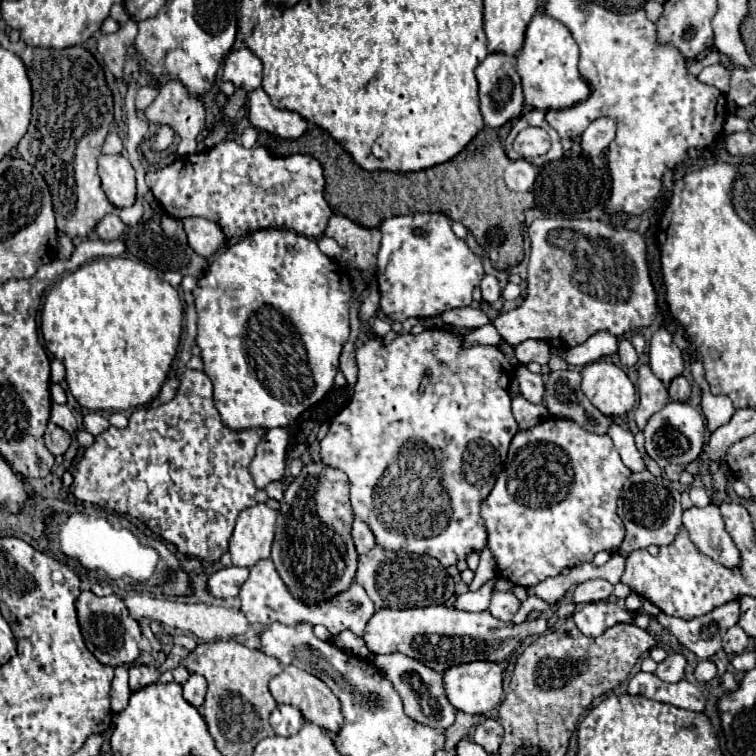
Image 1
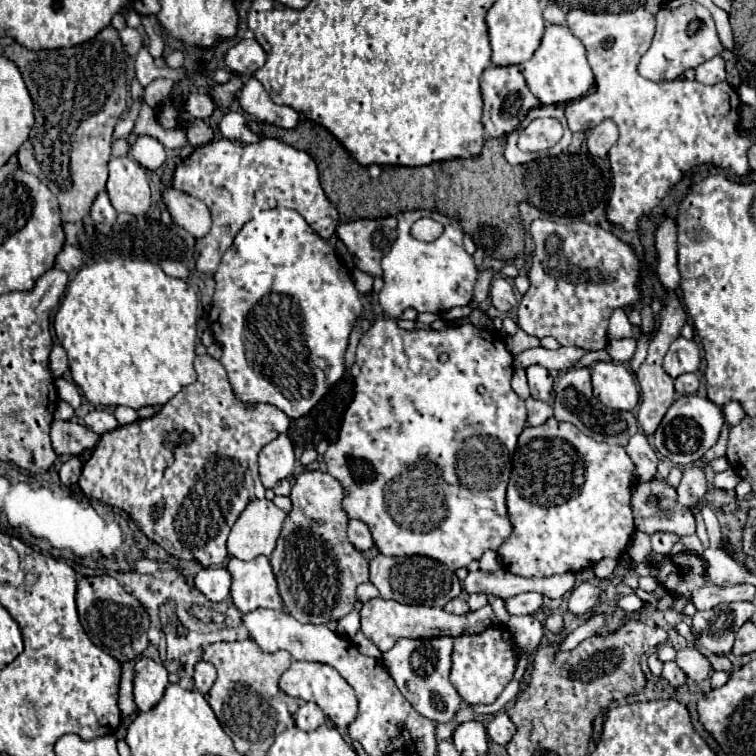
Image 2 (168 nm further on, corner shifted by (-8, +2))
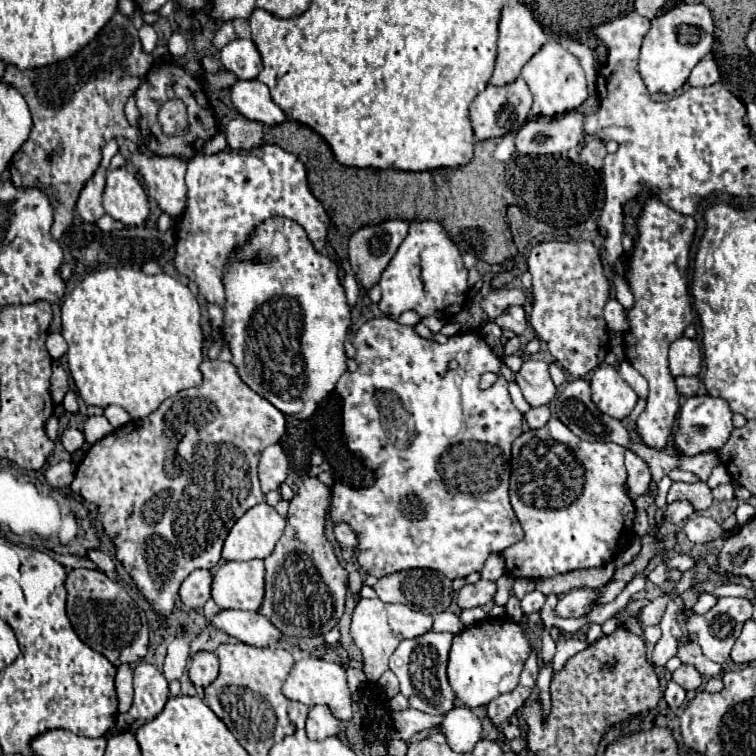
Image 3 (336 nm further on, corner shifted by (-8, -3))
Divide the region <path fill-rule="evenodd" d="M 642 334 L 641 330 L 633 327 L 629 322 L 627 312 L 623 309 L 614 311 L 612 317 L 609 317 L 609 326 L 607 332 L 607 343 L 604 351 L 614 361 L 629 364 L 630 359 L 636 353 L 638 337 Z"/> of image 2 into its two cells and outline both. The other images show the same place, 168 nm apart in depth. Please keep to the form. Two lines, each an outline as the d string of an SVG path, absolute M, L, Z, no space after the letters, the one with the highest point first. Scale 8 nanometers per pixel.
M623 309L614 311L612 317L609 317L609 326L607 339L613 341L616 339L624 339L626 337L639 337L642 334L641 330L633 327L629 322L627 312Z
M626 337L609 341L604 351L608 353L612 360L628 365L629 361L631 361L630 359L636 353L638 340L637 337Z

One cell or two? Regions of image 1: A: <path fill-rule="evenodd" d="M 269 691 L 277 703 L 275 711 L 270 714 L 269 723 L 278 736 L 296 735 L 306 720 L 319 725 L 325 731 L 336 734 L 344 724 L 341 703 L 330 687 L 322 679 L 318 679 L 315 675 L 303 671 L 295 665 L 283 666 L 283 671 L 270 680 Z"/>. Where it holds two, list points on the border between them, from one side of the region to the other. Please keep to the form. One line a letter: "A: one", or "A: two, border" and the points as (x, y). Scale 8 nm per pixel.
A: two, border (277, 704), (286, 703), (295, 706), (306, 719)

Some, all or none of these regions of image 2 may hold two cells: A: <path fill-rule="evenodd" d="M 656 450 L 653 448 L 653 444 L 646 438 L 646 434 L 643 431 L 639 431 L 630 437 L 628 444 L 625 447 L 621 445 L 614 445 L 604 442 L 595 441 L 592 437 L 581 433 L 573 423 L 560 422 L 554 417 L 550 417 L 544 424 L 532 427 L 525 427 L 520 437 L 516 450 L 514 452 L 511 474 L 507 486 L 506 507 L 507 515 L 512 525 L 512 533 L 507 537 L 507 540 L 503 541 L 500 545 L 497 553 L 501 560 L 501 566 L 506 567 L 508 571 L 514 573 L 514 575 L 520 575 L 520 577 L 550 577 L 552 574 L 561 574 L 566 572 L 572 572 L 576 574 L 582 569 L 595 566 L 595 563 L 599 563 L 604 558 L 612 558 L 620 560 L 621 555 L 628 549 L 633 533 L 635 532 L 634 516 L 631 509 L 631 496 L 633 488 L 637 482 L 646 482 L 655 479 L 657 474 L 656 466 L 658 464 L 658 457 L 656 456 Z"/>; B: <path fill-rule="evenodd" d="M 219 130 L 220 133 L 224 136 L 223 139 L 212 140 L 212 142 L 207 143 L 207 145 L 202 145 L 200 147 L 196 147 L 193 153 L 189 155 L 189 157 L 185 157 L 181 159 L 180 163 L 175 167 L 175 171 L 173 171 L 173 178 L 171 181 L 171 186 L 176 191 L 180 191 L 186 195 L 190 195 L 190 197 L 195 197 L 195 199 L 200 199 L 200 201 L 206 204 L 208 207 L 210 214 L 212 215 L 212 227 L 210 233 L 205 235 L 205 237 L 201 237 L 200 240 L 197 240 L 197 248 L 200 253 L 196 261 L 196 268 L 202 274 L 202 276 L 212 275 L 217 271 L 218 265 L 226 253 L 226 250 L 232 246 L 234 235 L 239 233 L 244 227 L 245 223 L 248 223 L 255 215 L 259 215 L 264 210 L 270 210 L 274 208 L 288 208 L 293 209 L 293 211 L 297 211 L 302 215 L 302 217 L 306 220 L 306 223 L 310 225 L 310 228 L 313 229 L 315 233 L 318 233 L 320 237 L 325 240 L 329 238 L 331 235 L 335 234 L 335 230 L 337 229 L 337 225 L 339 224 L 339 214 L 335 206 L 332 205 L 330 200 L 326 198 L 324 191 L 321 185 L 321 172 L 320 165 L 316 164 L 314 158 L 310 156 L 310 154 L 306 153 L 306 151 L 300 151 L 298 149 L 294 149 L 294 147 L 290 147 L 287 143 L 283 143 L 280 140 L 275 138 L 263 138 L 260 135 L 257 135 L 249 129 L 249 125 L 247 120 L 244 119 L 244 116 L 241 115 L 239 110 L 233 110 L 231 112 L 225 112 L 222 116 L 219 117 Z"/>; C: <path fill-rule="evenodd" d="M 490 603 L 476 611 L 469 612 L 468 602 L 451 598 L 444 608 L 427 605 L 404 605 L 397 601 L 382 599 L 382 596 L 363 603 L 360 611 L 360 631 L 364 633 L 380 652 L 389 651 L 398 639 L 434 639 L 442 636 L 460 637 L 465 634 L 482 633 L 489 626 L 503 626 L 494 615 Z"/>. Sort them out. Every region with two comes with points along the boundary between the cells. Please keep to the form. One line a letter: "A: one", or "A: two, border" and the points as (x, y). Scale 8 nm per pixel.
A: two, border (625, 447), (624, 450), (634, 465), (633, 475), (637, 481)
B: two, border (261, 137), (259, 141), (254, 143), (224, 138)
C: two, border (442, 608), (454, 614), (468, 612)

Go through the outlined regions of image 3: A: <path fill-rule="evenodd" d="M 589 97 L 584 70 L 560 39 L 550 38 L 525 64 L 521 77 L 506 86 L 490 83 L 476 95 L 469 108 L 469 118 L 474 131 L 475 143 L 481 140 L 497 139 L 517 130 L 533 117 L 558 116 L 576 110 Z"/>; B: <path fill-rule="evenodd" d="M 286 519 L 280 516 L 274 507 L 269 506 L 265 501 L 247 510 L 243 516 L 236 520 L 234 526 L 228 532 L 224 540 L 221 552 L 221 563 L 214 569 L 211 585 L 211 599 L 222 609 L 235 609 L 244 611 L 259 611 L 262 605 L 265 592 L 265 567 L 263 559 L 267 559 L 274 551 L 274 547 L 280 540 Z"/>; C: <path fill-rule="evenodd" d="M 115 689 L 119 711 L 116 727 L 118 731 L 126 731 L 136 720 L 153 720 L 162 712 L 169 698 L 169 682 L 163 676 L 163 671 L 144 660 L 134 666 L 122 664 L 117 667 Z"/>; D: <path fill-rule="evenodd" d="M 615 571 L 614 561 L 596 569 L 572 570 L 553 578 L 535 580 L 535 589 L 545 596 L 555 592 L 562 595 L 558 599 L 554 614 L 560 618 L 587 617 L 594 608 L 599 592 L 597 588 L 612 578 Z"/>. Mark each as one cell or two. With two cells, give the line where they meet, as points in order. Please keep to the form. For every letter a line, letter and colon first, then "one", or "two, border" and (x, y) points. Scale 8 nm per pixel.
A: two, border (521, 76), (532, 95), (529, 110), (531, 117)
B: two, border (262, 559), (224, 560), (222, 562)
C: two, border (134, 666), (132, 669), (131, 705), (125, 712), (119, 713)
D: two, border (596, 590), (584, 586), (568, 590), (562, 595)

